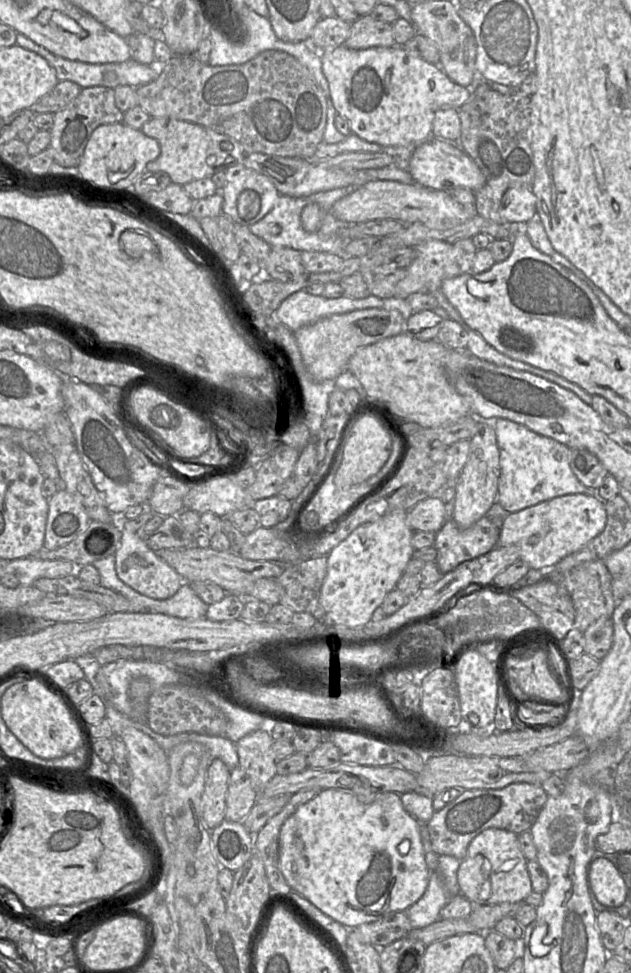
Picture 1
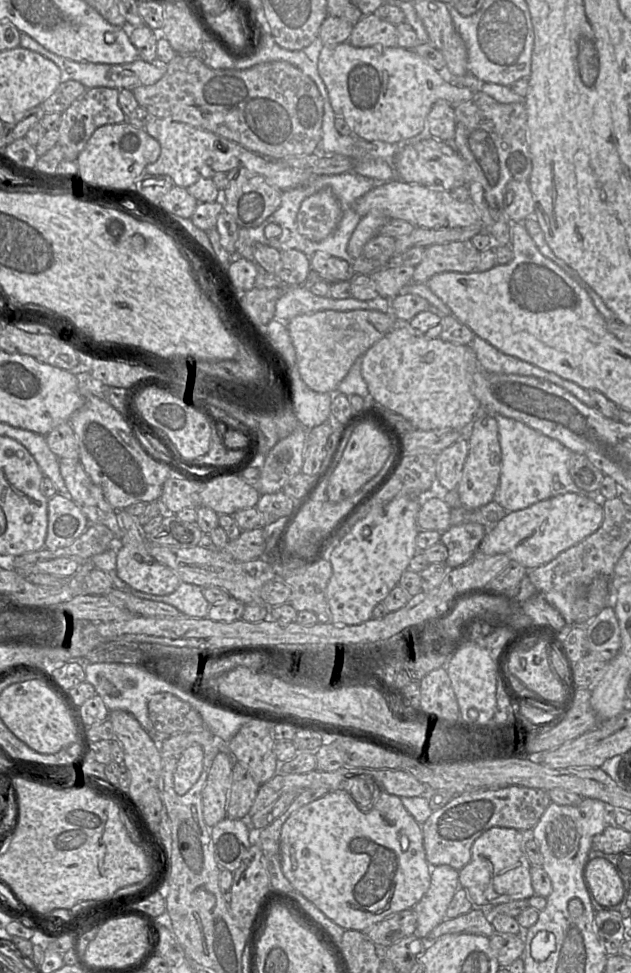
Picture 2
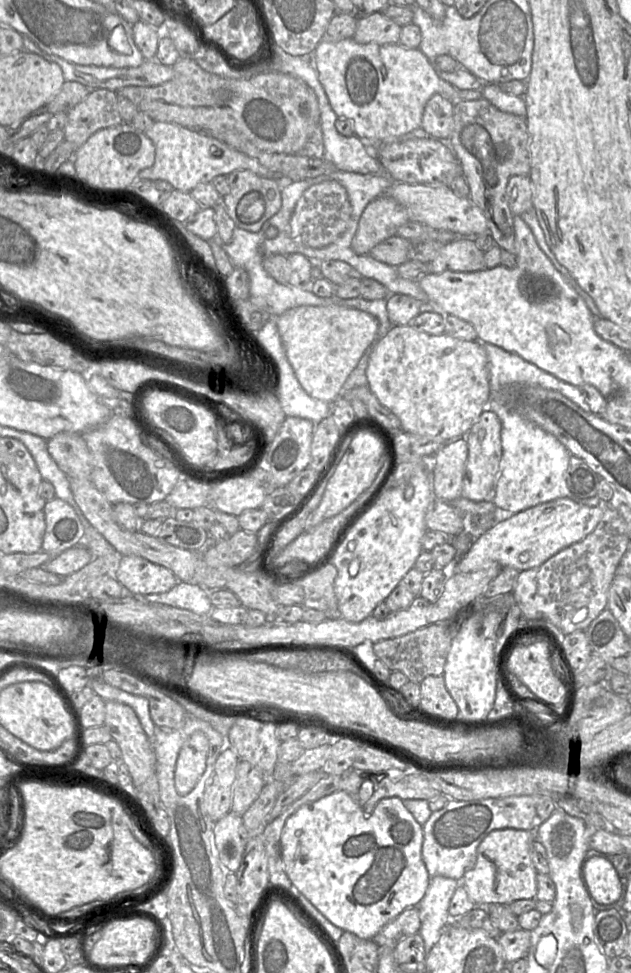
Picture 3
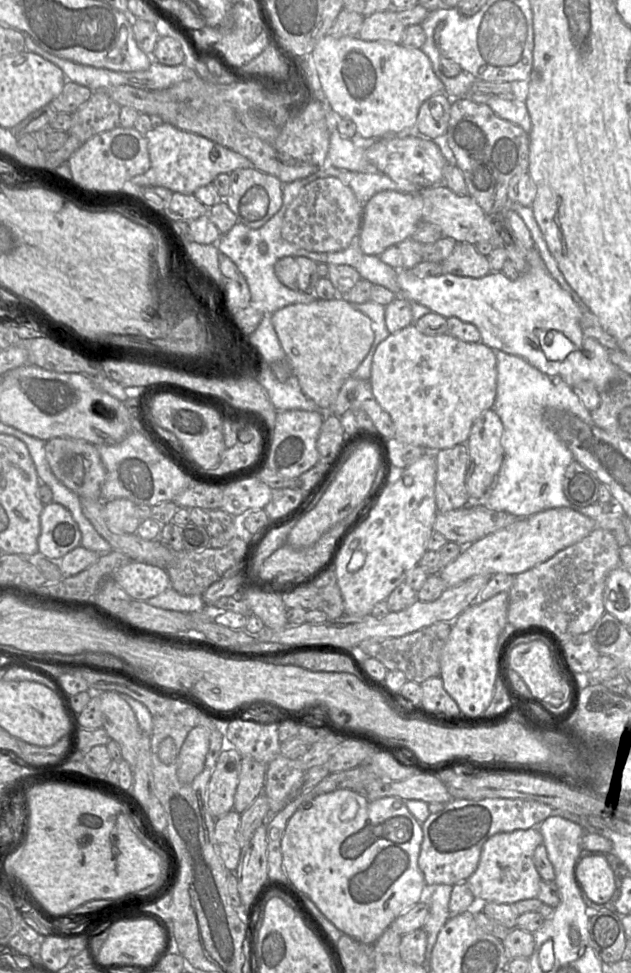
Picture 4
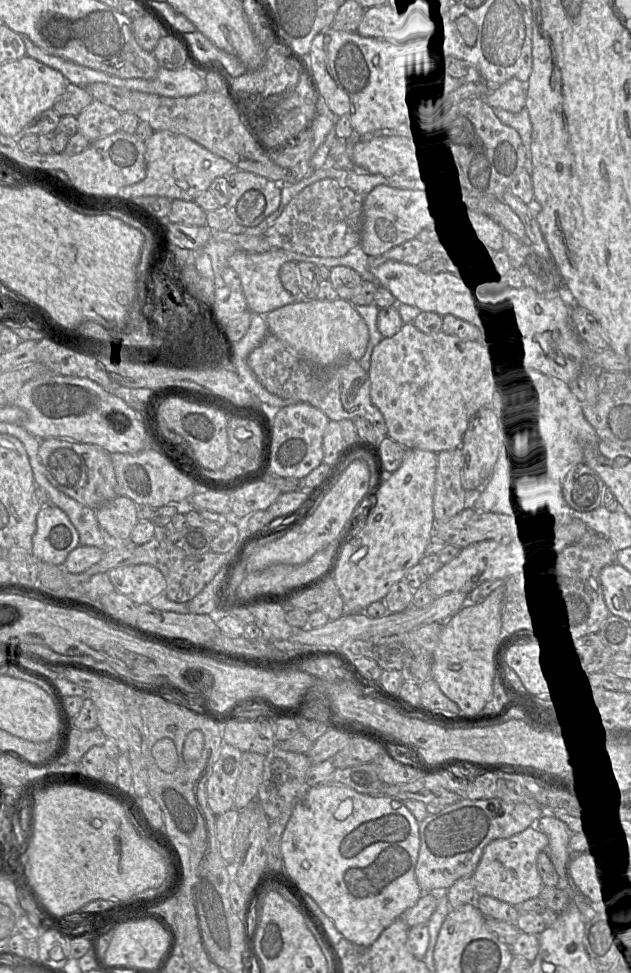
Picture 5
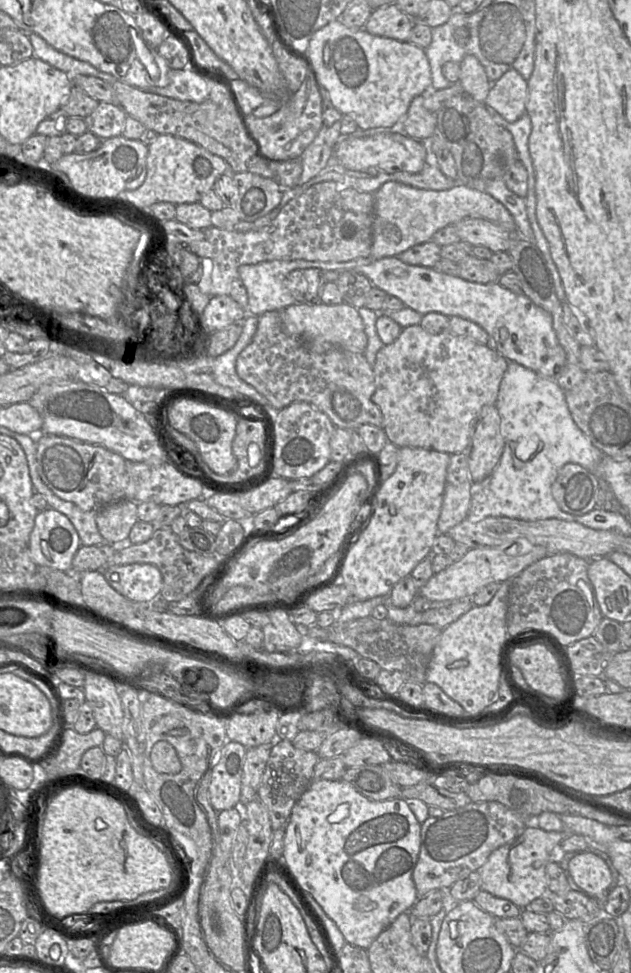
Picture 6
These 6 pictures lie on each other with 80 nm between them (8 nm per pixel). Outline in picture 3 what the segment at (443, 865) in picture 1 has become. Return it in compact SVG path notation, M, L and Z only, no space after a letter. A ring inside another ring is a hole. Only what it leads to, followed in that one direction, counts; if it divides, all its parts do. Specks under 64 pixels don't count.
M445 876L432 877L426 894L418 904L421 919L419 934L425 943L426 957L452 921L449 905L460 882Z

